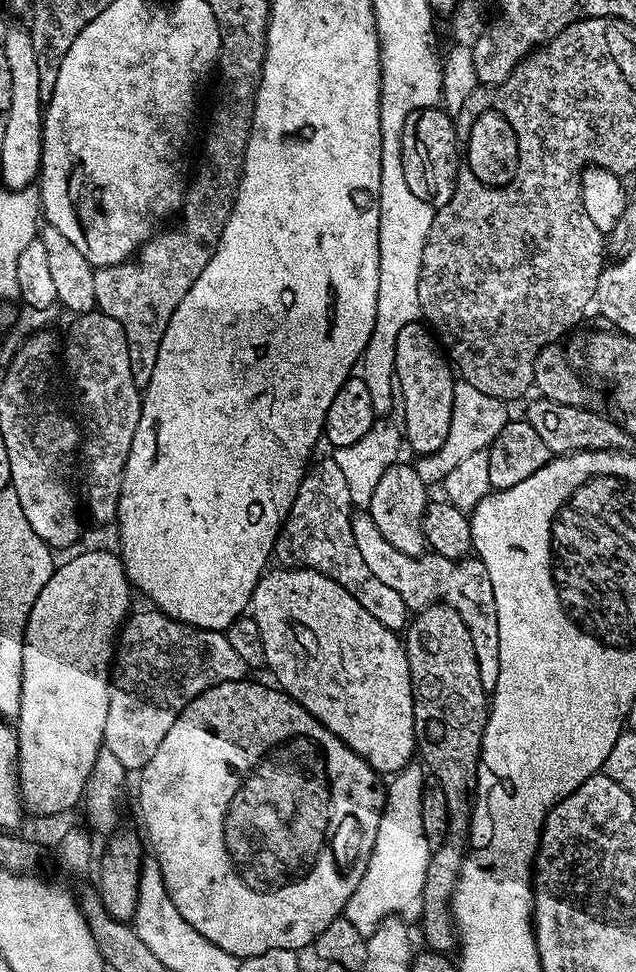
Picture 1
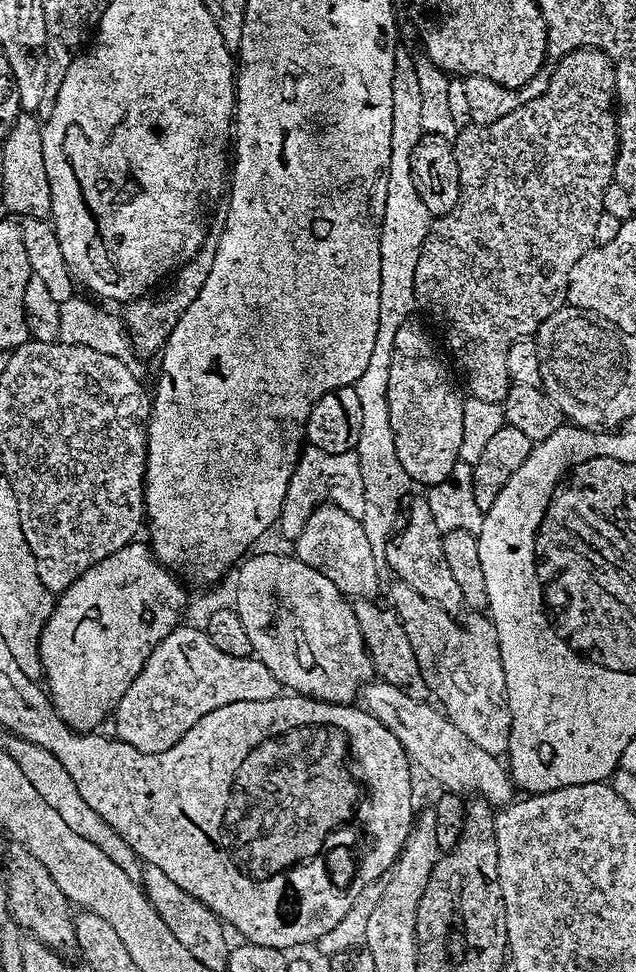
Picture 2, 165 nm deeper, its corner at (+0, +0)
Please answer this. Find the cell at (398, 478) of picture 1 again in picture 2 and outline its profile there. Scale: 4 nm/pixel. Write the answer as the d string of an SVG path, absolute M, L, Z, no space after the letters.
M413 495L406 508L404 529L392 537L386 546L383 557L388 564L400 575L399 579L416 589L418 595L425 600L440 605L450 614L455 613L456 607L464 604L462 590L446 564L446 554L442 550L442 534L434 522L434 514L430 512L430 502L427 495Z

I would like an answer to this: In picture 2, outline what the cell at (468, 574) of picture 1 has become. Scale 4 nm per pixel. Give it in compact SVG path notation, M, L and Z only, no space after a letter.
M405 582L397 585L392 594L396 602L394 608L413 647L429 693L448 720L454 722L474 746L482 746L482 750L499 757L502 744L507 746L510 742L508 733L502 734L502 730L509 727L510 717L508 698L502 694L500 643L495 628L470 626L462 629L456 626L446 609L425 600L415 588Z

